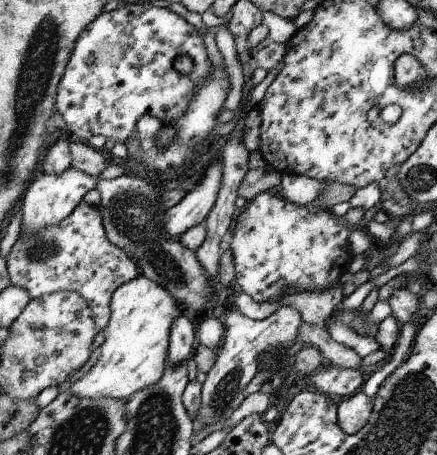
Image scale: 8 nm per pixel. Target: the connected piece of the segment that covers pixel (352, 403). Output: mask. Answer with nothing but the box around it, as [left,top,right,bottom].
[337,391,373,435]

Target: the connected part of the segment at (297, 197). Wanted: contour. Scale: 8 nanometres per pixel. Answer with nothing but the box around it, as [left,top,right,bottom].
[278,175,326,205]

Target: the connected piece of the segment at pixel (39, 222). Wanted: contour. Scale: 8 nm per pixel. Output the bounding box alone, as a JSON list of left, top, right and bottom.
[21,166,97,237]

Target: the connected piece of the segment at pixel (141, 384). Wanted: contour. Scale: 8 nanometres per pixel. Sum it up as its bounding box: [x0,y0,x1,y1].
[65,274,184,400]

